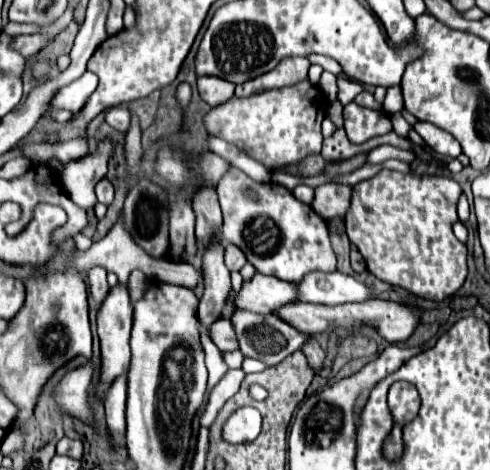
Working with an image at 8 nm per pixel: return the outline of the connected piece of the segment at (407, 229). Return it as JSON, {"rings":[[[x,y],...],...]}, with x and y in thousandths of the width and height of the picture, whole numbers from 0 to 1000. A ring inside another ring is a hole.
{"rings":[[[780,357],[767,374],[718,396],[714,443],[706,451],[706,498],[714,515],[722,515],[735,540],[743,545],[751,579],[759,579],[767,591],[800,609],[820,609],[824,617],[857,634],[902,643],[906,634],[931,626],[943,613],[955,583],[951,519],[943,519],[922,498],[922,477],[935,472],[931,430],[939,413],[943,400],[922,379],[845,374]]]}

